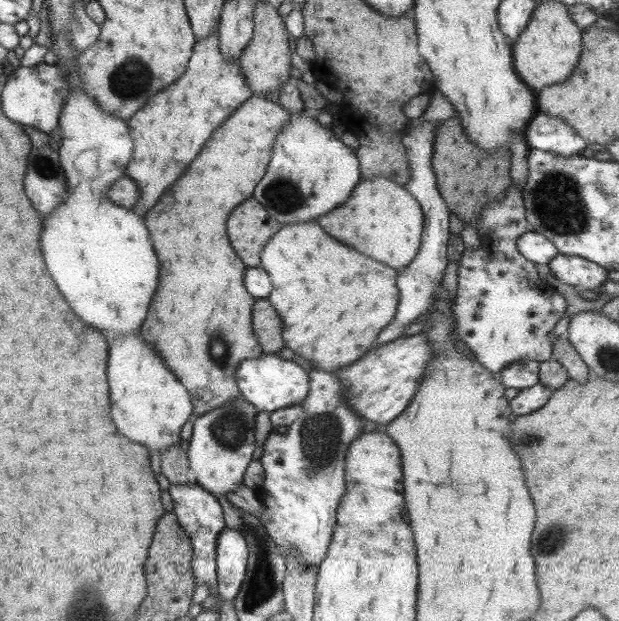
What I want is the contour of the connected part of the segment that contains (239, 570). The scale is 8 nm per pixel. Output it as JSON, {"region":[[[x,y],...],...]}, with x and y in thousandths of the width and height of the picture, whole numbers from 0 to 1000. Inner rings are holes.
{"region":[[[359,852],[349,865],[346,894],[354,961],[376,974],[396,929],[401,897],[391,858],[381,852]]]}

